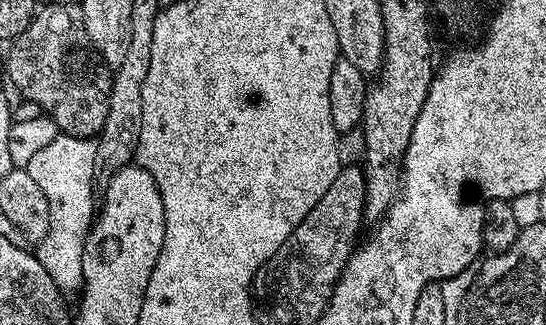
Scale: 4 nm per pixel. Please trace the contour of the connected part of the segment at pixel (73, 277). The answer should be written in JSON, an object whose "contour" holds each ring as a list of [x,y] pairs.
{"contour":[[[58,133],[51,144],[39,149],[31,157],[27,167],[31,180],[43,188],[43,196],[47,196],[47,204],[51,208],[51,224],[47,228],[47,236],[36,243],[35,253],[43,268],[51,272],[51,280],[55,280],[55,284],[66,296],[80,295],[81,287],[85,285],[83,248],[95,217],[93,182],[97,178],[96,155],[97,143],[93,138],[76,138]]]}

